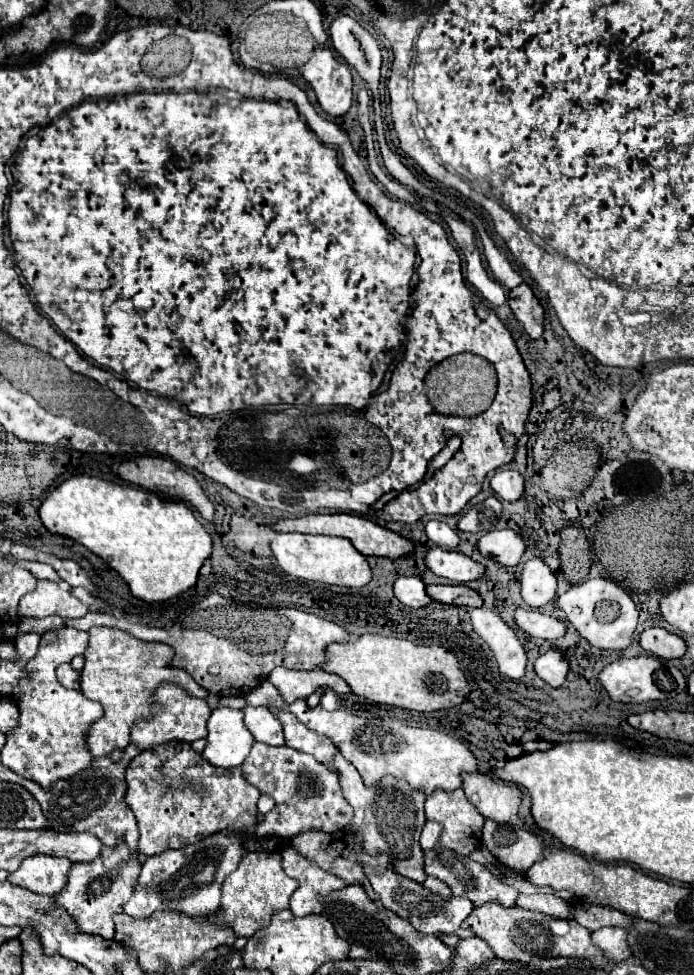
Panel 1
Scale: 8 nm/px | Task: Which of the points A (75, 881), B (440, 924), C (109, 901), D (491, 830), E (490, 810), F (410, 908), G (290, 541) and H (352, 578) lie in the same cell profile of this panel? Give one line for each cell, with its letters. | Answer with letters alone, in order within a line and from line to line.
A C
B F
D
E
G H

